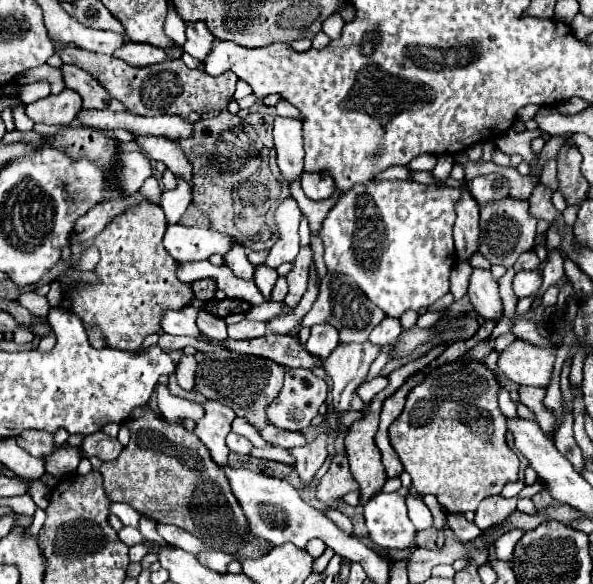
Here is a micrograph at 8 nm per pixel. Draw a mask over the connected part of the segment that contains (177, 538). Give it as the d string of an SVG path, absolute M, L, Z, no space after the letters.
M159 523L157 525L157 531L159 531L159 535L167 541L167 543L171 543L171 545L175 545L175 547L181 547L181 549L185 549L185 551L189 551L189 553L199 553L201 549L211 549L211 547L205 547L197 537L193 537L193 535L189 535L187 531L183 531L183 529L179 529L179 527L173 527L173 525L163 525L163 523Z

